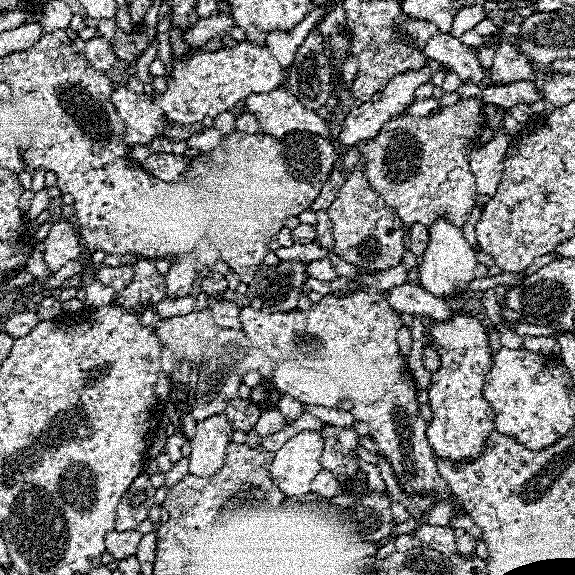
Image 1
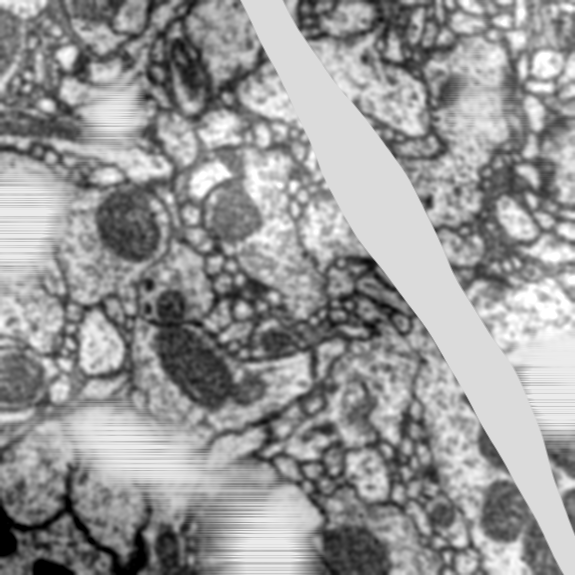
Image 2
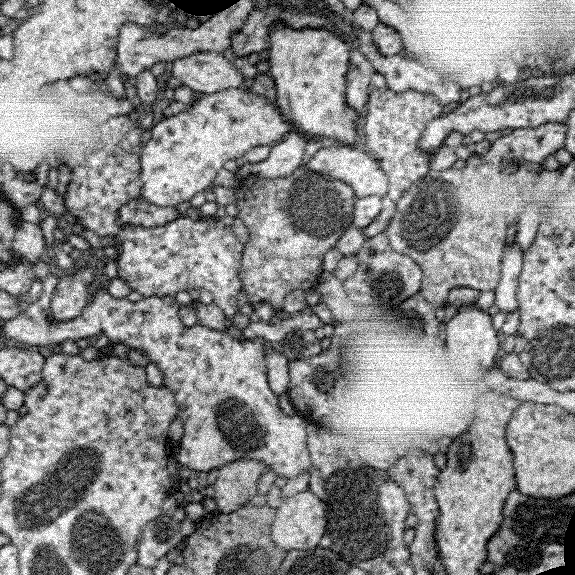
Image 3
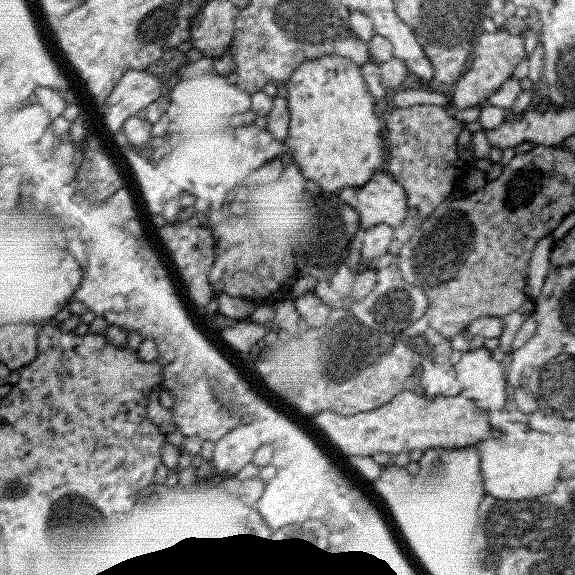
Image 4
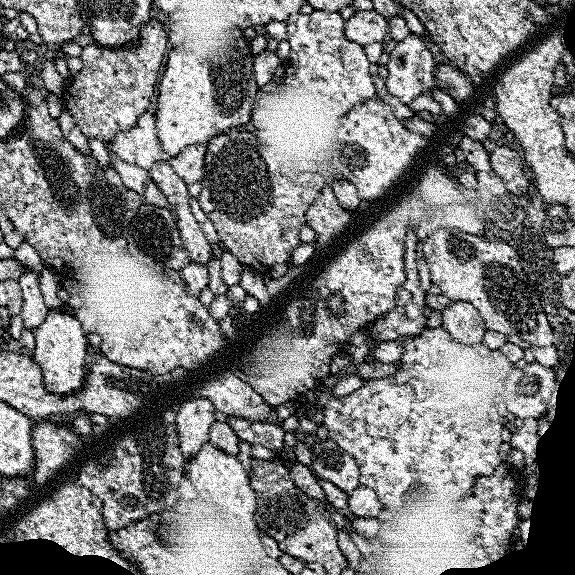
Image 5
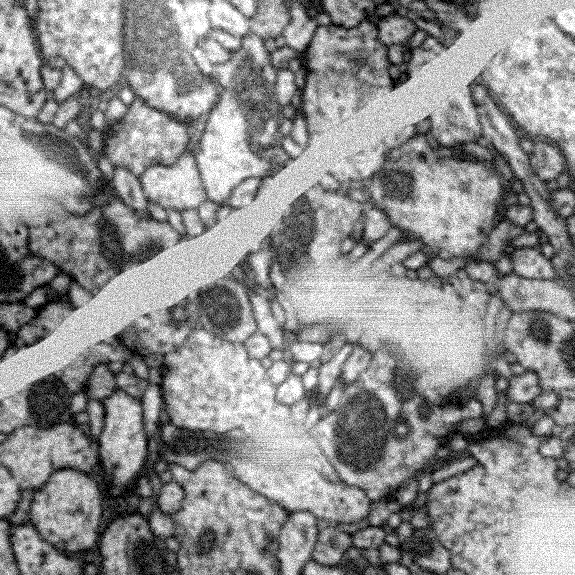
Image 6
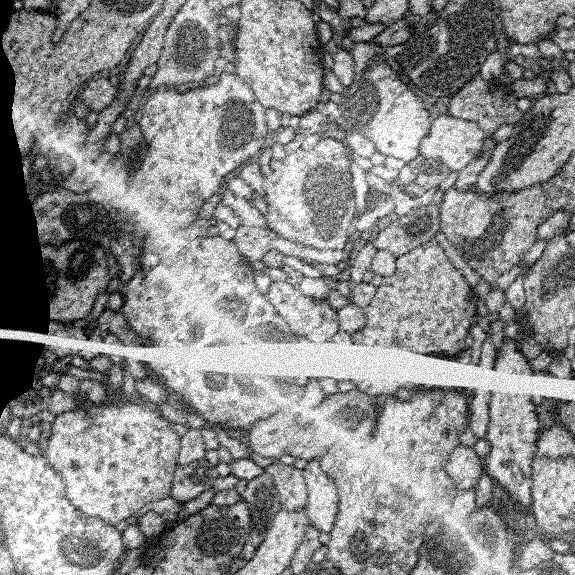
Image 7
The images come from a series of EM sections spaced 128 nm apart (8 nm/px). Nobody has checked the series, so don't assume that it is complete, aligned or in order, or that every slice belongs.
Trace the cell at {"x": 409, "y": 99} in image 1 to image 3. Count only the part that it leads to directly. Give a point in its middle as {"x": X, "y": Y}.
{"x": 527, "y": 104}

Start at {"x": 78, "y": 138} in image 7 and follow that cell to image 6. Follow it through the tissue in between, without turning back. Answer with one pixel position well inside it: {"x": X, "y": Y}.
{"x": 565, "y": 201}

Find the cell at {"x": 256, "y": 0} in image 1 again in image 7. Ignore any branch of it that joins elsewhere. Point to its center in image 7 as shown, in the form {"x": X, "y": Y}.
{"x": 387, "y": 112}

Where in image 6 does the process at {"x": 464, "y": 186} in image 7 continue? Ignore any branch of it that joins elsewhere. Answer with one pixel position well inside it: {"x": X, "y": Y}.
{"x": 128, "y": 188}

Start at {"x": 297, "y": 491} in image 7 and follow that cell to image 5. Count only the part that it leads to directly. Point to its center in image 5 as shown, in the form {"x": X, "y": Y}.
{"x": 224, "y": 436}

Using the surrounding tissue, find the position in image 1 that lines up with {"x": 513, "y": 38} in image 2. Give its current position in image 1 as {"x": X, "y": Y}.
{"x": 9, "y": 63}

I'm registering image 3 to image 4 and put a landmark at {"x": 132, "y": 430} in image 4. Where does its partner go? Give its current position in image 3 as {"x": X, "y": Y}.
{"x": 141, "y": 458}

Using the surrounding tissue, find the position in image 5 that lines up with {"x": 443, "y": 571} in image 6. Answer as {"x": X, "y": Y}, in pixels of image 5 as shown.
{"x": 350, "y": 484}

